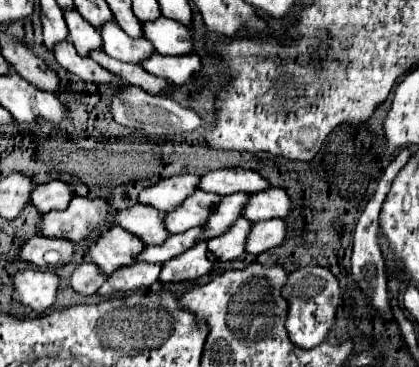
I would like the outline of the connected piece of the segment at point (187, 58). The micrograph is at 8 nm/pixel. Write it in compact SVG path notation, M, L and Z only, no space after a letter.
M155 53L147 61L141 63L141 67L157 77L163 77L175 85L185 85L193 83L193 77L203 69L201 57L197 53L193 55L183 55L183 57L165 57Z

